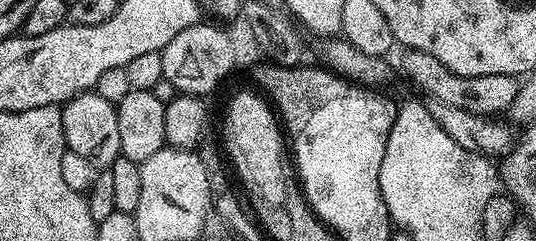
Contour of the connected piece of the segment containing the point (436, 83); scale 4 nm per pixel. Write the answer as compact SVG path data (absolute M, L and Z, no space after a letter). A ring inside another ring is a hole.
M406 49L402 57L402 73L418 88L419 94L427 93L435 99L441 99L452 107L460 107L460 111L472 111L472 115L494 117L505 114L516 97L520 84L519 78L512 75L456 75L456 71L448 71L440 59L428 55L428 51Z

